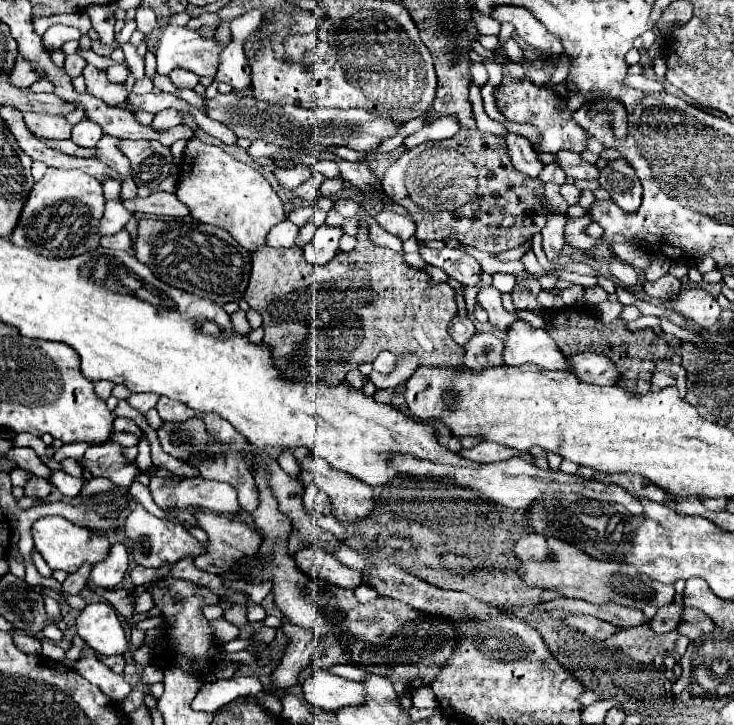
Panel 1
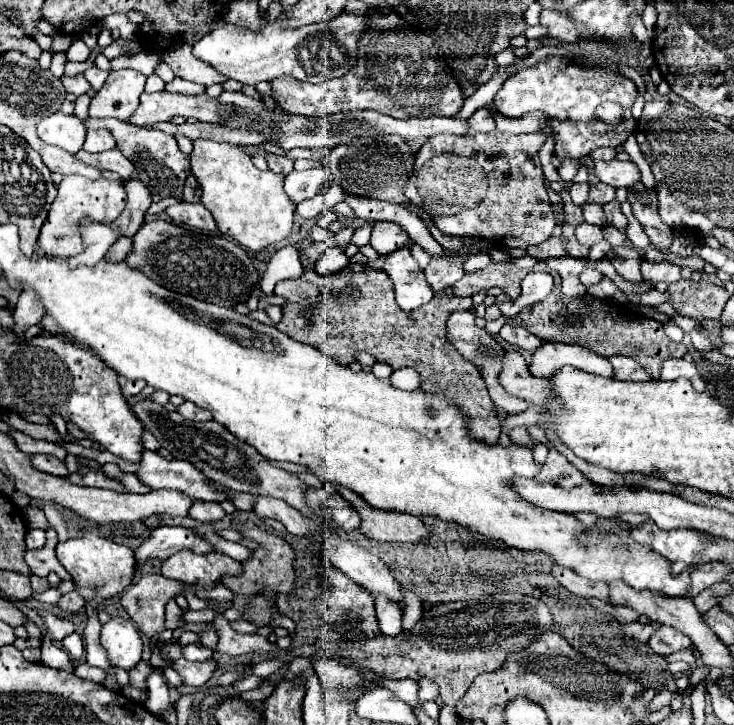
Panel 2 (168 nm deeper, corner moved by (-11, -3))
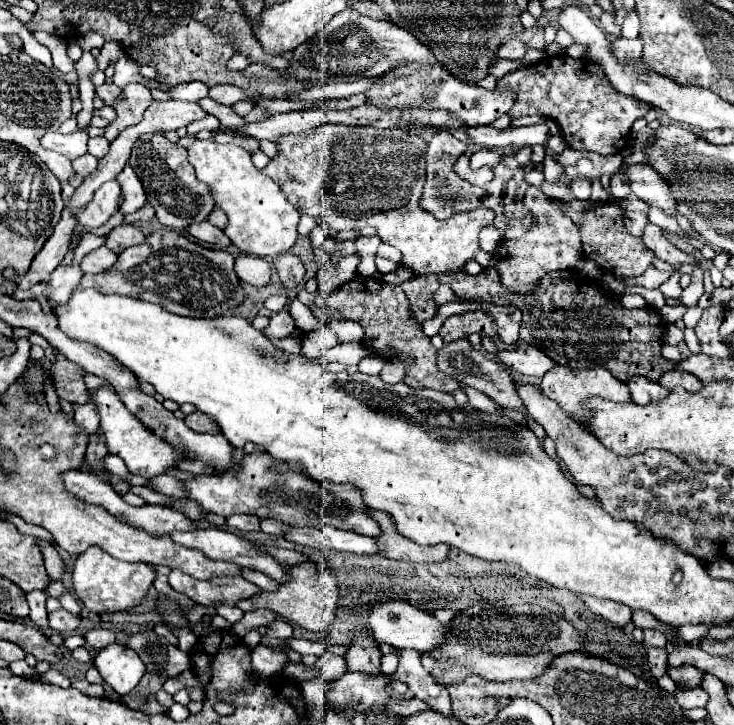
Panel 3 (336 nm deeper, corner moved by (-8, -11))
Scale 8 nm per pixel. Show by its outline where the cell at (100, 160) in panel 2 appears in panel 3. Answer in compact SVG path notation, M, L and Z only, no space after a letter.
M126 164L126 168L120 172L120 176L116 180L120 182L122 196L124 196L120 212L126 216L126 214L132 214L132 212L140 210L146 204L146 192L142 188L142 182L134 174L134 170Z

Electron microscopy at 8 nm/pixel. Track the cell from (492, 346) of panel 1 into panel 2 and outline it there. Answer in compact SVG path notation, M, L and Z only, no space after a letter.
M507 350L503 356L503 368L499 374L499 382L503 388L517 396L523 398L531 404L543 404L547 398L547 380L531 376L527 368L527 360L519 350Z

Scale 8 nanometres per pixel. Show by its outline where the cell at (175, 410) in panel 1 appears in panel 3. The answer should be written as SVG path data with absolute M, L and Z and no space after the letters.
M194 412L194 414L186 416L184 422L188 424L190 430L194 430L198 434L220 434L220 426L210 416L206 416L202 412Z

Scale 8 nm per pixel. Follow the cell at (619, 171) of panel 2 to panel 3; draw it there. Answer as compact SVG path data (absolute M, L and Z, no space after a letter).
M636 164L620 170L630 182L632 192L644 200L648 206L656 206L662 210L676 210L676 196L670 190L670 182L662 178L650 164Z

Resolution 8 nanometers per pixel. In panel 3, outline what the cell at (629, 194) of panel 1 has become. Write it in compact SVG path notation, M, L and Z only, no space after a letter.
M648 224L648 226L646 226L642 240L644 240L644 244L654 252L656 258L668 262L668 264L674 266L674 268L680 268L680 266L684 266L684 264L692 264L692 266L698 266L698 264L700 264L694 256L690 256L690 254L678 250L678 248L662 234L662 230L660 230L658 226L654 226L654 224Z

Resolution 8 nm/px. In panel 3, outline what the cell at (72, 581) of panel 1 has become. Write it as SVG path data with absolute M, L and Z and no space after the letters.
M60 608L56 612L50 612L48 614L48 620L50 620L50 630L52 632L58 632L58 634L66 634L66 632L72 632L78 628L80 624L80 618L70 614L68 610Z

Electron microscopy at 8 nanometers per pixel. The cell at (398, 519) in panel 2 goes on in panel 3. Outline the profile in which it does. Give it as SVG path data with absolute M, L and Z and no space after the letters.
M368 510L368 516L372 516L382 528L382 534L376 538L376 542L380 544L382 556L394 558L394 560L404 560L404 562L418 562L418 564L442 562L448 556L446 544L444 546L438 544L436 548L424 548L424 546L404 538L402 534L398 534L394 520L390 516L386 516L384 512Z

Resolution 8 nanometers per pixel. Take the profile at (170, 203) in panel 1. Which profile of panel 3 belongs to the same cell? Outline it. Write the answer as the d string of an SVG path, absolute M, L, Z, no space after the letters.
M210 222L192 224L192 226L188 228L188 232L190 232L190 236L194 236L194 238L200 240L200 242L214 244L214 246L220 246L220 248L228 248L228 246L232 244L230 238L228 238L222 230L218 230L216 226L212 226Z

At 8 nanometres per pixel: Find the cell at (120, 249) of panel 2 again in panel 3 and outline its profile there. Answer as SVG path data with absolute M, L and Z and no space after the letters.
M106 246L98 248L98 250L92 250L90 254L84 256L80 268L84 274L96 274L96 272L104 272L108 270L114 262L116 262L116 254L112 250L108 250Z

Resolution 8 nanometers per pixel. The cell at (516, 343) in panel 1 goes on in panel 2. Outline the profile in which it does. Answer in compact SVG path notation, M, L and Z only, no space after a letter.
M543 342L533 354L529 362L529 370L533 376L547 378L561 366L575 366L583 372L613 378L613 368L607 358L577 346L577 344L561 344L561 342Z

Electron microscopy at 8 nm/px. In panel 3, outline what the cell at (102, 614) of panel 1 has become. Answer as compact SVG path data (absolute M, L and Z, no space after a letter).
M118 642L100 650L94 658L94 666L120 696L130 694L146 674L146 666L140 656Z

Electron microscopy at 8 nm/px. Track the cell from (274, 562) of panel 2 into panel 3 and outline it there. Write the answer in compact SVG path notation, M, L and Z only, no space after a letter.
M312 562L292 566L288 572L292 574L292 580L286 582L286 584L280 584L280 588L276 592L260 592L254 598L240 600L236 606L244 612L258 610L258 608L268 608L268 610L280 614L284 620L302 626L304 630L310 630L310 632L316 632L316 634L324 632L334 622L334 614L336 614L336 608L338 608L340 588L338 588L334 572L332 570L318 570L318 566L312 564Z

